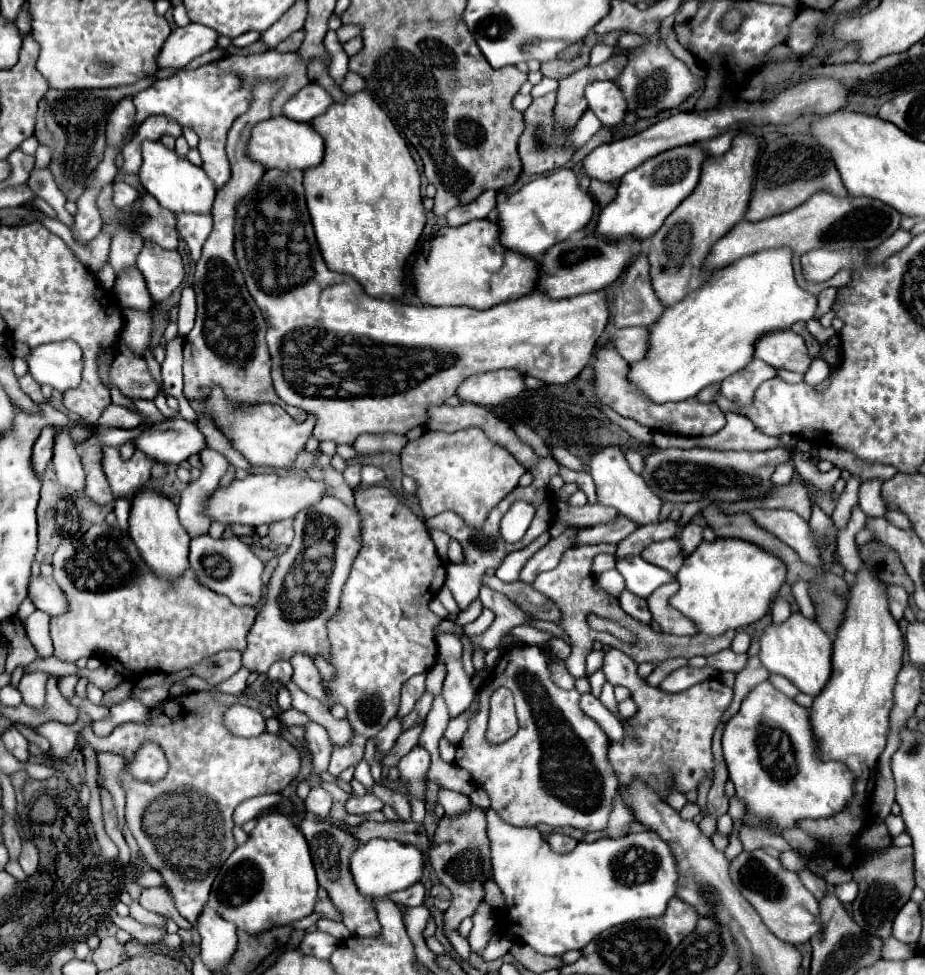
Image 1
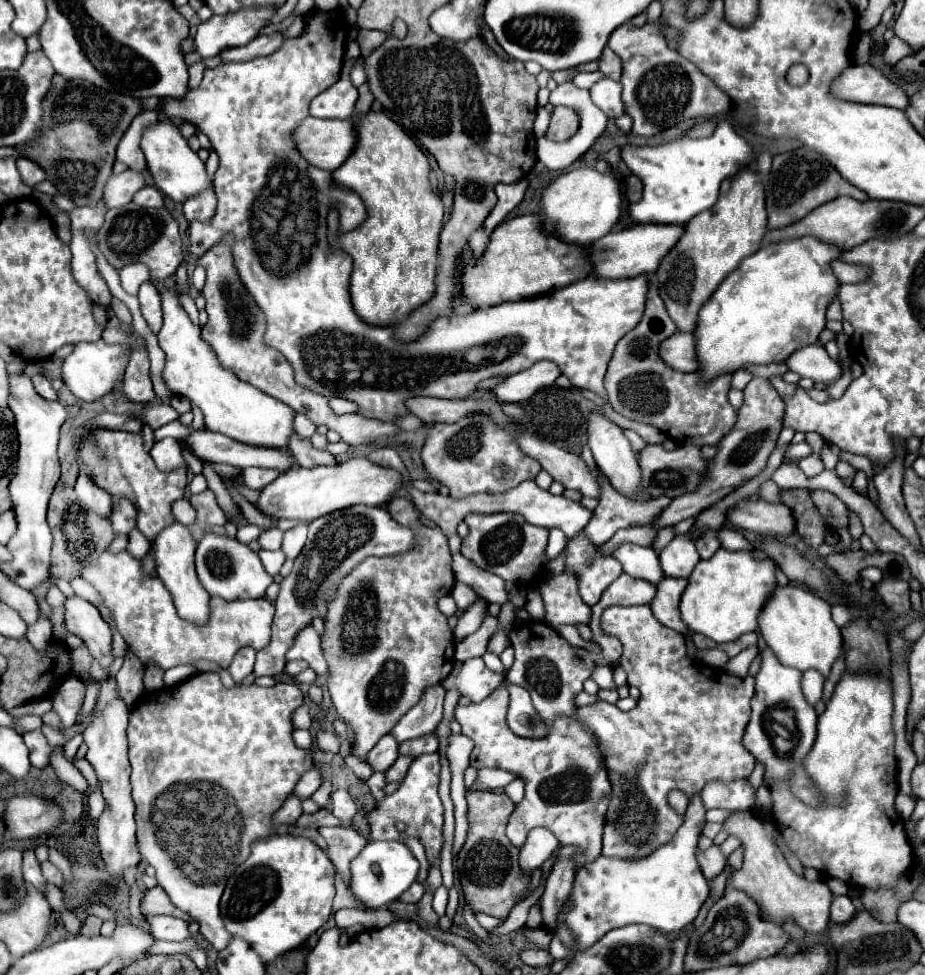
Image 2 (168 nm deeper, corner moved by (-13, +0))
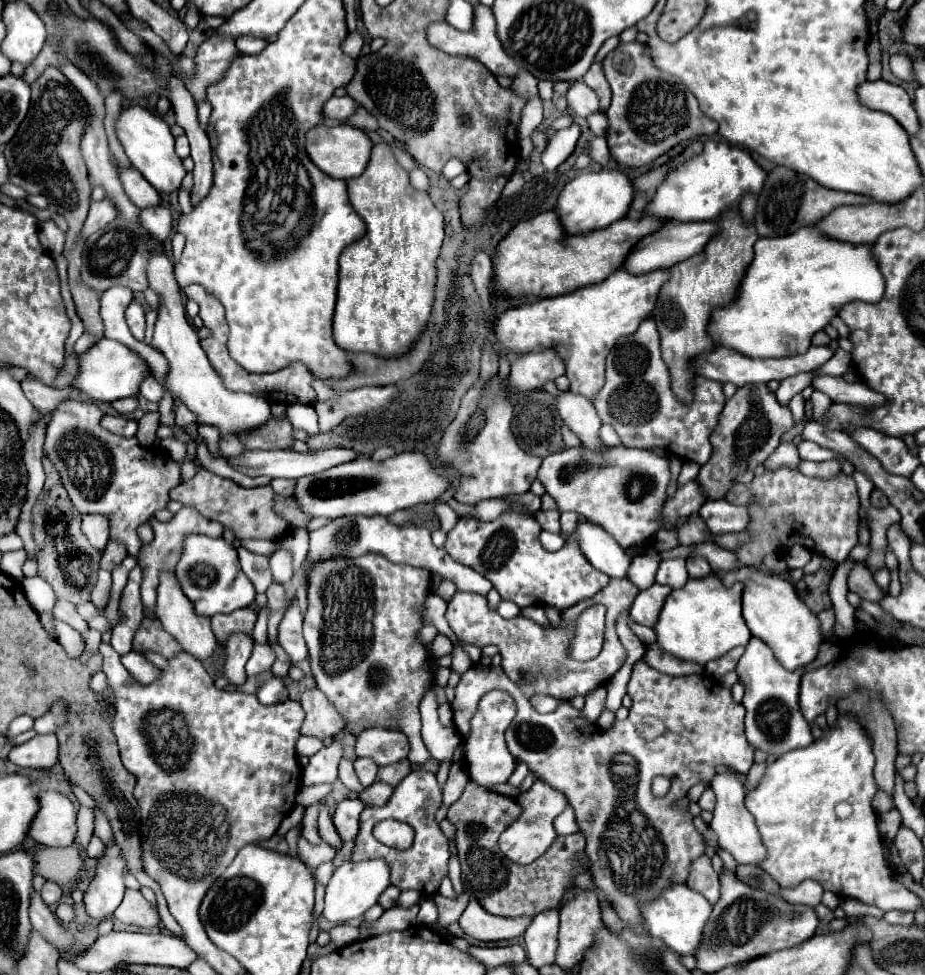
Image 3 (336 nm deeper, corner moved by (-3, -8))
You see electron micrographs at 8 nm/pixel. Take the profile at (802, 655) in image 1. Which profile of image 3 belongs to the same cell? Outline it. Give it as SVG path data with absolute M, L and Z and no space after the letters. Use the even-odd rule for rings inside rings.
M741 566L735 572L719 572L723 582L743 582L743 618L751 634L763 640L787 670L797 670L809 666L817 654L819 646L823 644L823 632L819 618L807 608L803 600L799 600L795 588L777 576L767 576L751 566Z

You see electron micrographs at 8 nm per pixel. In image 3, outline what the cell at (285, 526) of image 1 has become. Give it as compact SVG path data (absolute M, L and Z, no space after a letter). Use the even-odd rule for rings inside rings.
M275 550L271 554L271 572L273 572L273 580L281 582L281 584L287 584L293 576L293 554L289 550Z

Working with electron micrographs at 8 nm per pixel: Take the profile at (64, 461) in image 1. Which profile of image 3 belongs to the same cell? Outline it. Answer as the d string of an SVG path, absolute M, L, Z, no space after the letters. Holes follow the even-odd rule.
M81 514L81 520L83 520L83 534L97 550L103 550L109 540L109 520L101 514Z

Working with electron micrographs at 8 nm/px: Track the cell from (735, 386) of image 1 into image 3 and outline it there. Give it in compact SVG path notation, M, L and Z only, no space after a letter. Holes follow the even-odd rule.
M747 384L735 392L731 400L727 400L719 424L711 434L713 454L707 464L701 466L699 476L695 478L701 492L707 500L725 498L727 490L735 484L739 472L755 470L761 466L779 446L779 436L793 426L791 410L779 406L775 394L767 388L767 384Z

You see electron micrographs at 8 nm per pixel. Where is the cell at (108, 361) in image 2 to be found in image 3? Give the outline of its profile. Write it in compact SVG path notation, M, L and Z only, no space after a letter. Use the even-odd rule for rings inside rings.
M101 338L95 346L77 356L77 376L73 378L71 386L75 386L83 396L93 402L113 402L137 394L139 380L143 380L147 372L149 366L141 356L137 356L137 352L115 340Z

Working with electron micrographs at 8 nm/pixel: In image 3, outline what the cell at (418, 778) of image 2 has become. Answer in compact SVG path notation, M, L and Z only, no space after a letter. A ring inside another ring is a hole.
M421 768L409 772L393 790L389 802L379 808L365 808L359 818L359 834L355 838L355 848L353 848L353 860L371 860L371 858L385 858L389 868L391 868L391 884L407 890L413 888L421 892L423 896L435 896L439 890L441 878L447 874L447 860L449 860L449 844L447 838L441 834L437 822L435 822L435 812L441 806L441 788L435 780L435 774ZM381 820L401 820L409 824L415 830L415 840L413 846L407 850L397 850L381 844L373 836L373 826Z

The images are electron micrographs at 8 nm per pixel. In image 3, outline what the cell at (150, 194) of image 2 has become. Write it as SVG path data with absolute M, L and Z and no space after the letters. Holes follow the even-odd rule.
M151 206L151 208L143 208L139 212L141 224L143 228L159 240L165 240L171 232L171 212L165 206Z

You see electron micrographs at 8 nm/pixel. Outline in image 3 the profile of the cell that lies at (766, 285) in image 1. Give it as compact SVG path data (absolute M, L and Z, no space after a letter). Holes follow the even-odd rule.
M815 226L799 228L791 236L759 238L755 242L755 258L749 264L743 282L739 284L739 296L733 304L713 310L707 332L715 346L725 346L741 352L749 358L785 358L805 354L811 346L811 336L823 330L837 314L841 304L863 300L877 302L883 296L883 276L871 256L869 246L855 246L847 242L833 242L819 234Z

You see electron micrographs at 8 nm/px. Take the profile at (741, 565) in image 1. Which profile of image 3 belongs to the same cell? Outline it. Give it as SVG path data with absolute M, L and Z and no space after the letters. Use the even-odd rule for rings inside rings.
M715 572L703 578L689 578L683 588L673 590L665 600L655 624L659 646L681 660L699 664L707 664L735 646L745 646L751 640L751 632L741 616L741 594L741 582L727 588Z

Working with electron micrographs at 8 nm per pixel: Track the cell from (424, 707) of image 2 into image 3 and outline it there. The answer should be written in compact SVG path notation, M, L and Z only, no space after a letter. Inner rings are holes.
M371 728L371 730L363 730L357 736L355 752L357 752L357 756L373 758L379 766L393 764L397 760L407 758L407 754L409 754L409 740L399 730Z

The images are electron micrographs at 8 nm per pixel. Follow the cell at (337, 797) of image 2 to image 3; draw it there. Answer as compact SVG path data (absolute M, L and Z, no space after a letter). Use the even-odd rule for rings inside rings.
M355 798L355 800L341 800L335 806L333 824L335 824L335 828L337 828L337 832L339 832L343 842L355 840L357 830L359 830L359 814L361 814L363 808L365 808L365 804L359 798Z

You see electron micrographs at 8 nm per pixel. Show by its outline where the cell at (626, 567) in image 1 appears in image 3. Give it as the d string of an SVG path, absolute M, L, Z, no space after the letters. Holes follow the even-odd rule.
M579 520L577 540L585 558L609 578L627 578L631 556L621 548L609 532L593 522Z

